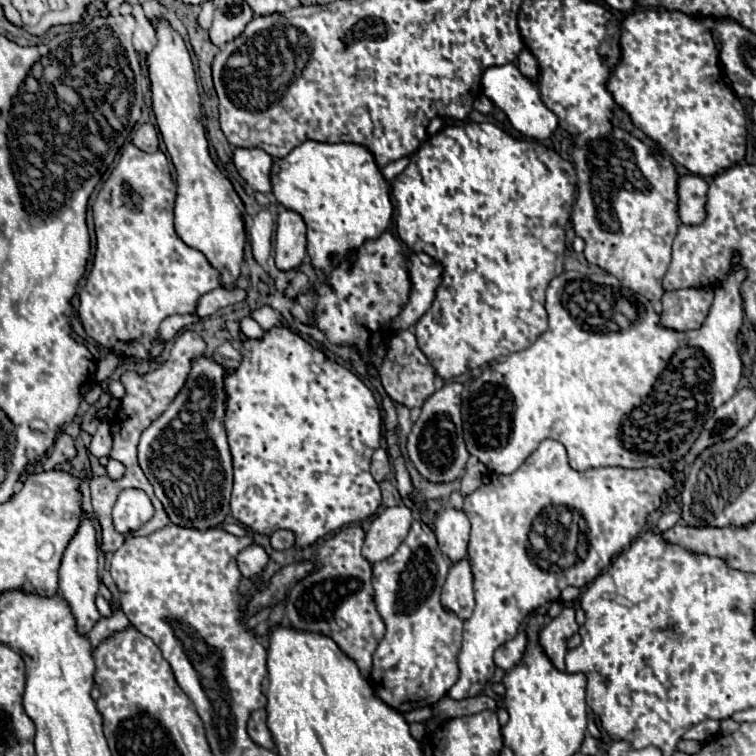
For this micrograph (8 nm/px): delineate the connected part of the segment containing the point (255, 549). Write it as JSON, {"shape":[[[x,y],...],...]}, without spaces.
{"shape":[[[250,544],[250,546],[246,546],[246,550],[242,550],[242,552],[236,556],[236,562],[238,562],[240,572],[242,572],[246,578],[252,578],[252,576],[260,574],[262,568],[268,564],[268,554],[264,552],[262,546]]]}

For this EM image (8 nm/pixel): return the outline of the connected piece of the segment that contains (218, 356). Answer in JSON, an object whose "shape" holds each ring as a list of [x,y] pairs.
{"shape":[[[222,342],[220,346],[216,346],[212,350],[212,362],[218,362],[220,366],[226,366],[226,364],[232,364],[232,366],[238,366],[240,362],[240,352],[230,344],[230,342]]]}

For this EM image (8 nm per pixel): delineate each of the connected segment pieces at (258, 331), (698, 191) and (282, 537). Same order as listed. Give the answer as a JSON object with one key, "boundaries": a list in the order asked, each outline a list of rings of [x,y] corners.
{"boundaries":[[[[246,316],[246,318],[240,320],[240,328],[242,328],[244,336],[248,336],[248,338],[260,338],[260,336],[262,336],[262,328],[260,328],[260,324],[254,322],[250,316]]],[[[680,176],[678,180],[678,214],[682,224],[700,226],[706,220],[708,184],[700,176]]],[[[278,530],[270,536],[272,548],[274,550],[284,550],[284,548],[292,548],[294,546],[294,534],[290,530]]]]}

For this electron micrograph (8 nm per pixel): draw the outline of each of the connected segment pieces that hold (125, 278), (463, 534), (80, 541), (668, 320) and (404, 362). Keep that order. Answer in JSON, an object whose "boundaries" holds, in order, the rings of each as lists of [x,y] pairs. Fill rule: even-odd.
{"boundaries":[[[[132,142],[126,144],[122,148],[122,156],[120,156],[120,162],[118,166],[114,168],[114,172],[111,172],[108,179],[102,184],[102,187],[97,195],[97,199],[93,206],[93,218],[96,233],[96,249],[94,254],[94,264],[92,264],[92,270],[86,278],[86,284],[82,288],[82,292],[78,294],[80,298],[80,306],[78,306],[78,318],[86,330],[88,336],[92,336],[96,342],[100,342],[102,346],[110,348],[110,350],[118,350],[122,356],[126,358],[156,358],[162,350],[164,350],[164,344],[158,344],[156,342],[156,332],[158,332],[158,326],[164,318],[172,316],[172,314],[194,314],[194,308],[196,308],[196,302],[202,294],[218,288],[222,284],[222,276],[218,274],[218,270],[214,270],[214,266],[210,266],[210,262],[206,262],[206,256],[200,252],[200,250],[194,250],[190,246],[186,246],[176,230],[174,230],[174,198],[176,198],[176,184],[170,176],[170,162],[168,158],[162,154],[162,152],[154,152],[154,154],[148,154],[148,152],[142,152],[138,150]]],[[[446,508],[440,512],[434,534],[438,538],[440,550],[446,558],[454,564],[468,556],[468,542],[470,542],[470,520],[462,510]]],[[[82,516],[80,528],[76,530],[74,538],[70,540],[68,548],[64,550],[62,556],[62,564],[60,564],[60,592],[64,594],[64,598],[68,600],[72,614],[78,622],[78,630],[82,634],[88,634],[90,628],[96,624],[96,620],[100,618],[100,612],[94,604],[94,598],[98,594],[98,532],[96,532],[96,522]]],[[[710,286],[664,292],[660,326],[678,330],[678,332],[696,330],[706,320],[712,298],[714,298],[714,292]]],[[[400,330],[400,332],[390,334],[384,344],[386,344],[386,356],[384,356],[382,366],[380,366],[380,382],[386,390],[386,394],[394,402],[398,402],[410,410],[422,408],[426,398],[430,394],[434,394],[436,378],[434,378],[434,370],[432,370],[428,358],[420,352],[420,348],[416,344],[414,334],[408,330]]]]}

